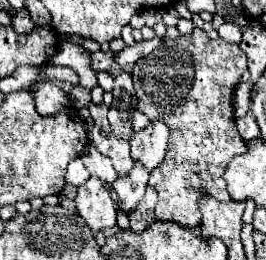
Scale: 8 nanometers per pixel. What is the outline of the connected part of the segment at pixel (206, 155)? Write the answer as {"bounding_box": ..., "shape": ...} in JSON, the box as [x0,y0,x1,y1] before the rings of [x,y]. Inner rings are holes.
{"bounding_box":[132,28,248,228],"shape":[[[194,28],[194,34],[180,36],[178,40],[164,40],[158,50],[138,60],[132,68],[138,112],[150,120],[164,122],[174,132],[194,132],[194,228],[202,220],[198,210],[202,192],[220,202],[228,202],[230,196],[224,188],[222,172],[230,158],[248,150],[246,142],[238,136],[232,106],[234,88],[244,70],[246,56],[238,44],[210,40],[200,28]]]}

